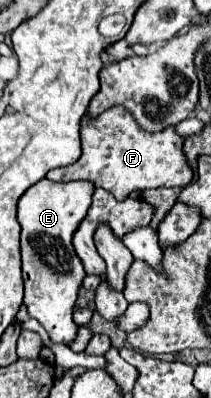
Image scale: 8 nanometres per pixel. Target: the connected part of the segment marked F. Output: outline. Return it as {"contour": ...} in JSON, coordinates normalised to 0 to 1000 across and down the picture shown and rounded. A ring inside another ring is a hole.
{"contour":[[[536,266],[450,296],[422,286],[393,291],[384,397],[336,417],[232,427],[213,447],[251,457],[422,452],[450,472],[517,477],[555,503],[592,503],[621,482],[725,472],[735,462],[886,467],[915,452],[915,422],[886,412],[867,357],[877,347],[829,332],[829,317],[754,332],[697,332],[649,317],[630,286],[611,286],[583,266]]]}

